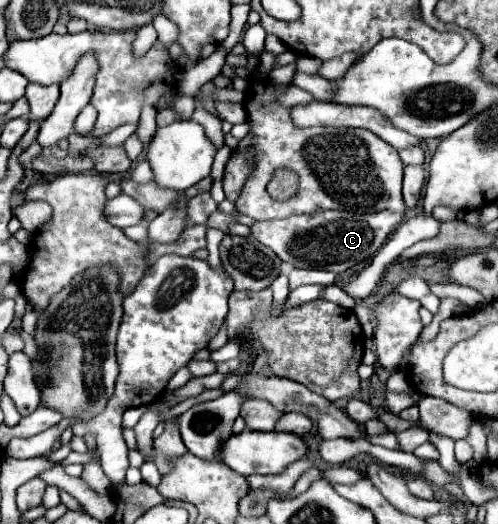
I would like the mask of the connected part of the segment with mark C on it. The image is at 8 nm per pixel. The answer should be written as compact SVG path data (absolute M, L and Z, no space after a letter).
M330 210L318 212L314 216L290 216L284 220L256 222L252 226L252 236L258 238L270 250L274 250L280 260L290 262L296 268L318 268L342 274L364 262L368 256L374 258L374 254L382 248L382 244L398 228L398 224L402 224L404 218L406 214L390 210L360 216Z

